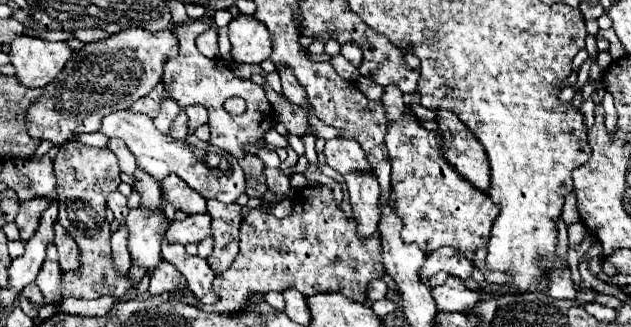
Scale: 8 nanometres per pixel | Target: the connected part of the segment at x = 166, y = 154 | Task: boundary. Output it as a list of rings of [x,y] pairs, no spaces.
[[[120,110],[120,114],[110,114],[102,120],[100,132],[104,132],[108,138],[114,136],[124,140],[130,152],[136,156],[138,168],[152,174],[158,182],[168,174],[176,174],[200,196],[214,198],[220,202],[236,202],[236,198],[246,190],[242,168],[232,154],[218,150],[218,146],[212,146],[210,142],[198,140],[194,134],[188,134],[184,140],[170,138],[162,134],[146,114]]]

